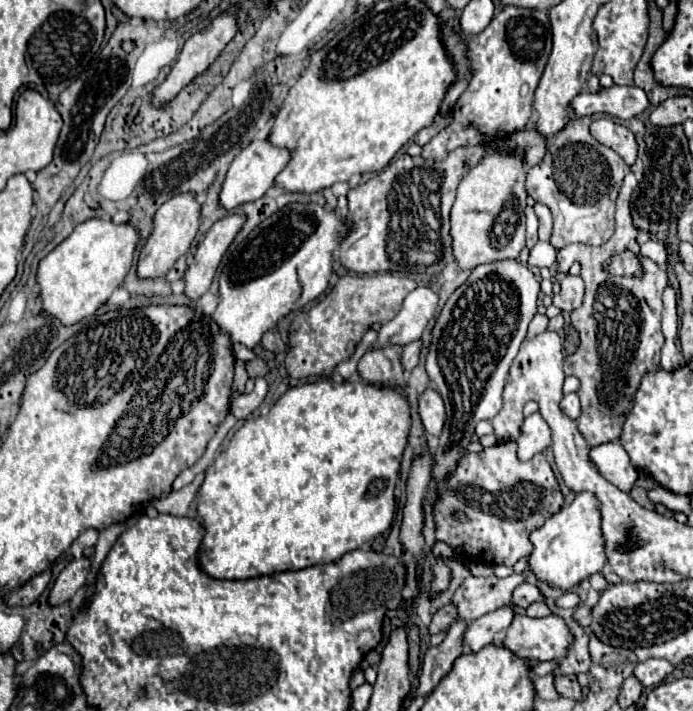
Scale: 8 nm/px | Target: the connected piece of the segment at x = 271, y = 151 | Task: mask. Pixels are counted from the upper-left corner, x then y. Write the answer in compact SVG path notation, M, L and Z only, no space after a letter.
M267 140L251 142L231 162L231 166L229 166L227 174L225 174L225 182L221 186L221 192L219 192L219 206L225 208L225 210L233 210L233 208L237 208L241 204L255 202L257 198L261 198L273 186L275 176L285 168L287 162L289 162L289 152L285 148L275 148Z

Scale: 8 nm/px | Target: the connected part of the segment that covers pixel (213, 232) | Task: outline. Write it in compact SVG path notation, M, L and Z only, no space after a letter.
M229 214L229 216L221 218L219 222L215 222L211 226L211 230L205 234L203 242L197 246L193 264L189 264L183 274L185 296L191 302L199 300L209 290L213 276L217 272L217 266L219 266L223 254L227 252L229 244L241 230L243 222L245 222L245 218L237 216L237 214Z

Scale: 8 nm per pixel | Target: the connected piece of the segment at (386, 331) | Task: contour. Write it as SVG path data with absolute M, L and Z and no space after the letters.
M429 286L415 288L403 302L399 314L383 324L379 330L379 338L375 340L373 348L383 348L389 344L405 346L413 340L419 340L427 322L433 318L437 310L437 294Z

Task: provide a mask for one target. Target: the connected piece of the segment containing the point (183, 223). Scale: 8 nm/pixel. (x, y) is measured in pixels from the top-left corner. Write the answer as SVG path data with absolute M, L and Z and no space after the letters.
M177 194L155 212L151 236L139 252L139 262L137 262L139 280L163 278L173 268L177 258L189 250L189 246L199 230L199 212L201 212L201 206L193 194Z

